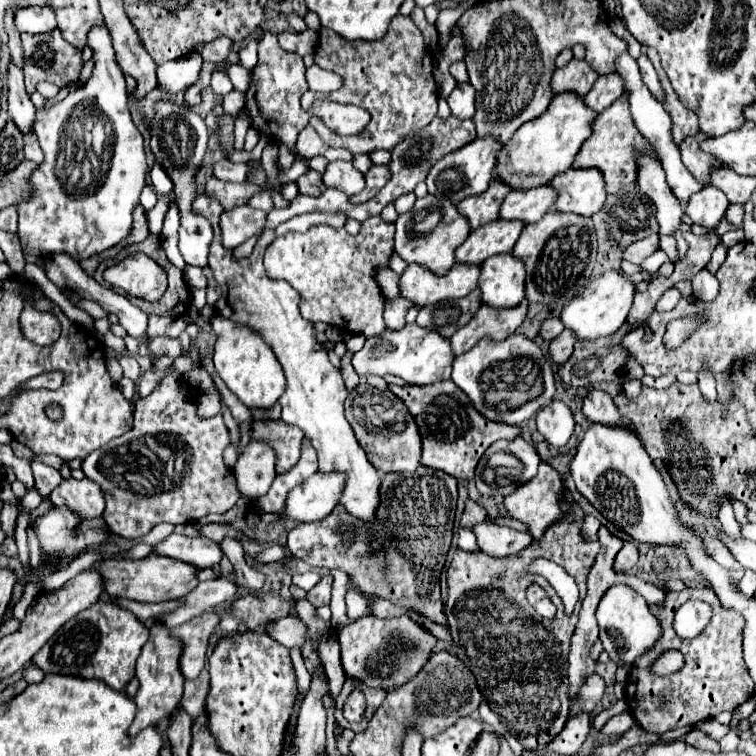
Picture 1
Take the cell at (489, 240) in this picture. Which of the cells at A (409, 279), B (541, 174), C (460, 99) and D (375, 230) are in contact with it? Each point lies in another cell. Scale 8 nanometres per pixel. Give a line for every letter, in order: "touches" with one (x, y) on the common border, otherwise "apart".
A: touches (468, 264)
B: apart
C: apart
D: apart

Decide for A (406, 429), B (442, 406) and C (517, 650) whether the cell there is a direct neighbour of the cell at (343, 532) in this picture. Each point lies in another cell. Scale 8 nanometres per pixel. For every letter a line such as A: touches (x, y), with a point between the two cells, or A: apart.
A: touches (402, 472)
B: touches (439, 470)
C: touches (445, 614)

